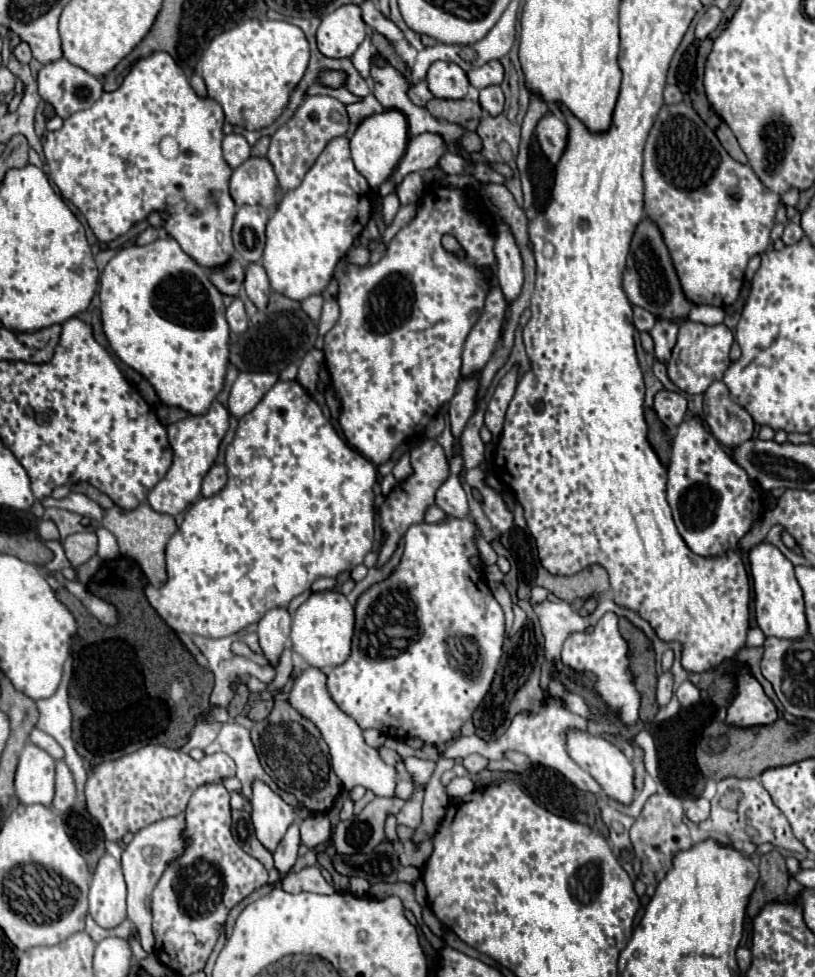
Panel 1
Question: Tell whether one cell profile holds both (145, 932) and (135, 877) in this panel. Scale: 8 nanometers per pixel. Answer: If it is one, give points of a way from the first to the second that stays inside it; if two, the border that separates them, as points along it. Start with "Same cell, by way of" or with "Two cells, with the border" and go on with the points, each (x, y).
Same cell, by way of (137, 904)

